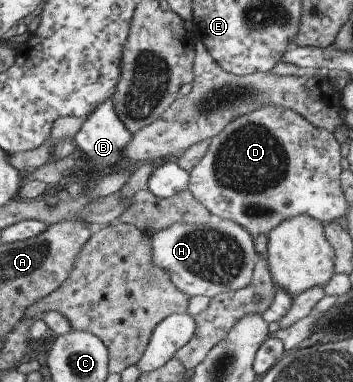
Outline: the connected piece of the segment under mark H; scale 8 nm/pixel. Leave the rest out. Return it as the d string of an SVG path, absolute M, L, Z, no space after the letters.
M213 217L209 223L201 225L172 223L149 237L153 265L169 271L175 287L189 297L214 298L247 287L260 258L249 231L230 219Z

